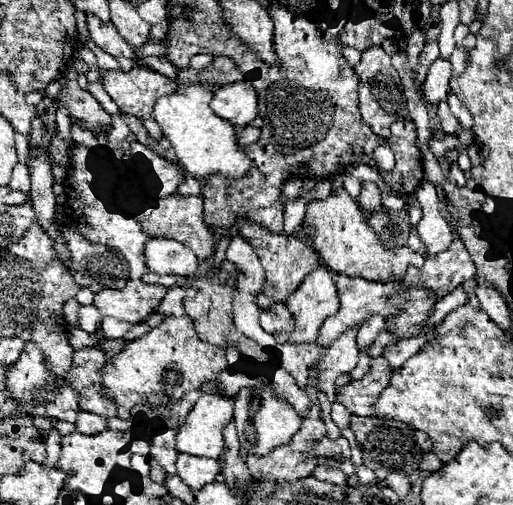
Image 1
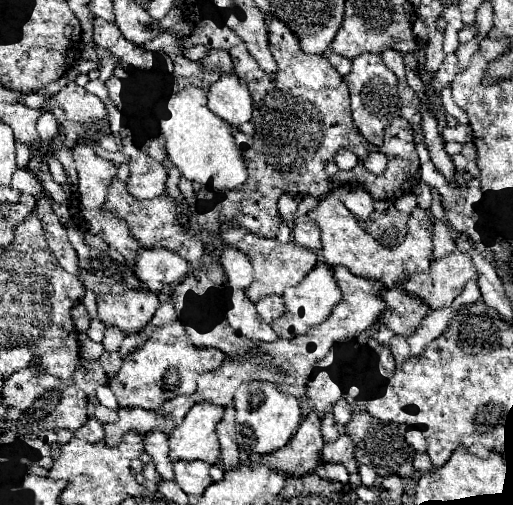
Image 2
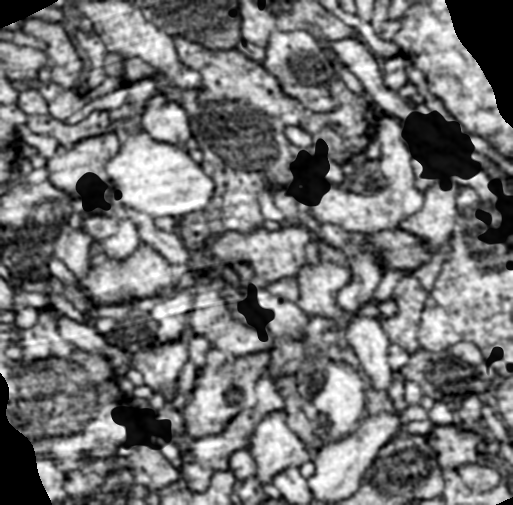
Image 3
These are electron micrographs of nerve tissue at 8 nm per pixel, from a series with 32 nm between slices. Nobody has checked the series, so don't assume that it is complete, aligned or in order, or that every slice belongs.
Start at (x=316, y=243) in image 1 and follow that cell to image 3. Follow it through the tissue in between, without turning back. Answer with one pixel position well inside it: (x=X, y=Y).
(x=330, y=205)

